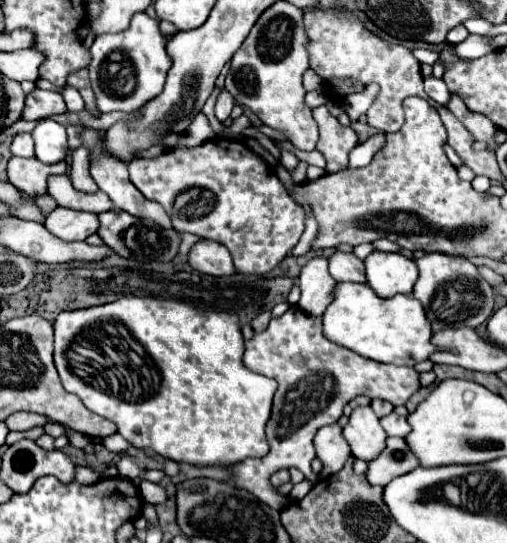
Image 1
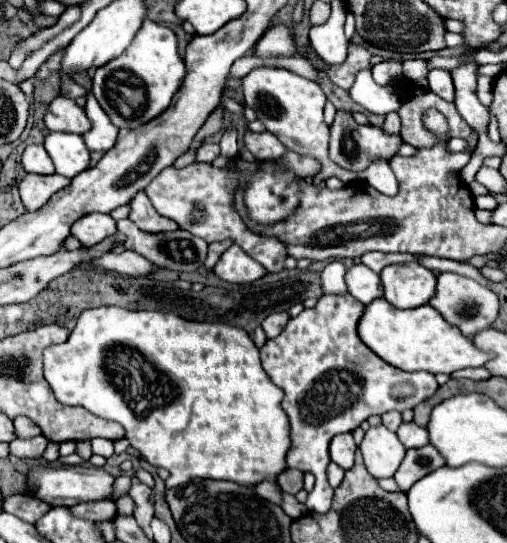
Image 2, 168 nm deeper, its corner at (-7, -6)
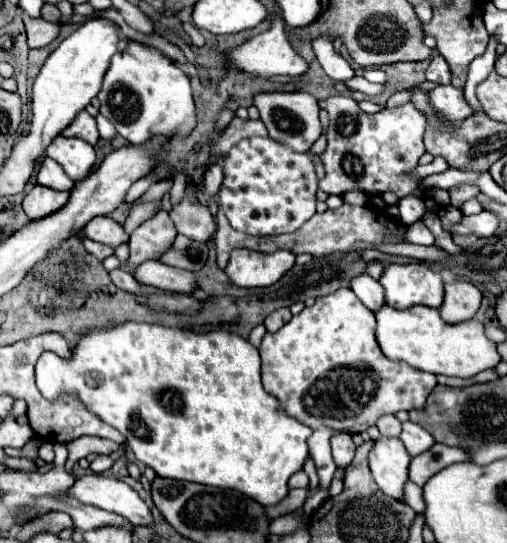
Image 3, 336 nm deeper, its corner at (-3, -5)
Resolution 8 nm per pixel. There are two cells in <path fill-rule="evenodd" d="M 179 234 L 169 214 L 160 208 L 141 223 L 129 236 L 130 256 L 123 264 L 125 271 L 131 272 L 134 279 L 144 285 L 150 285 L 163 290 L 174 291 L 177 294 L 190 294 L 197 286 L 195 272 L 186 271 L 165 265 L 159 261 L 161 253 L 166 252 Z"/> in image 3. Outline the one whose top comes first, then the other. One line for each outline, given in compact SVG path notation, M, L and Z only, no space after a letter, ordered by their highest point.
M160 208L141 223L129 236L130 256L123 264L123 269L133 269L143 261L159 260L161 253L166 252L179 234L169 214Z
M156 259L139 263L131 275L144 285L174 291L177 294L190 294L198 287L195 272L177 269Z

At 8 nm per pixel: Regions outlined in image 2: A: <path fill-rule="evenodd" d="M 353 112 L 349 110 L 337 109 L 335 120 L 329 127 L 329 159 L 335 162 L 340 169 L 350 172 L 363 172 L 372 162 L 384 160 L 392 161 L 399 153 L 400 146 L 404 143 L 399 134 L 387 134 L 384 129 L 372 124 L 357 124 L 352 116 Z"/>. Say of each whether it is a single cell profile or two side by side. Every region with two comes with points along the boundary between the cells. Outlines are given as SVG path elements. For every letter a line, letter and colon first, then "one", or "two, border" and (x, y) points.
A: one

